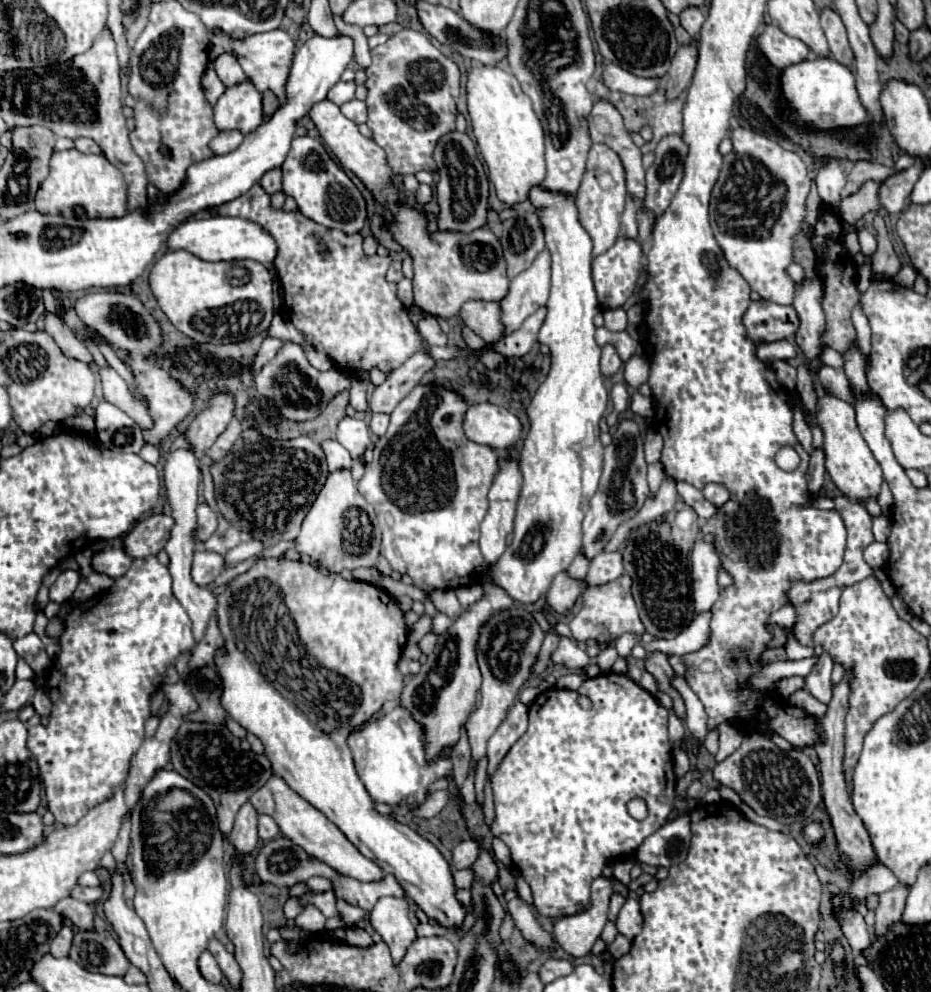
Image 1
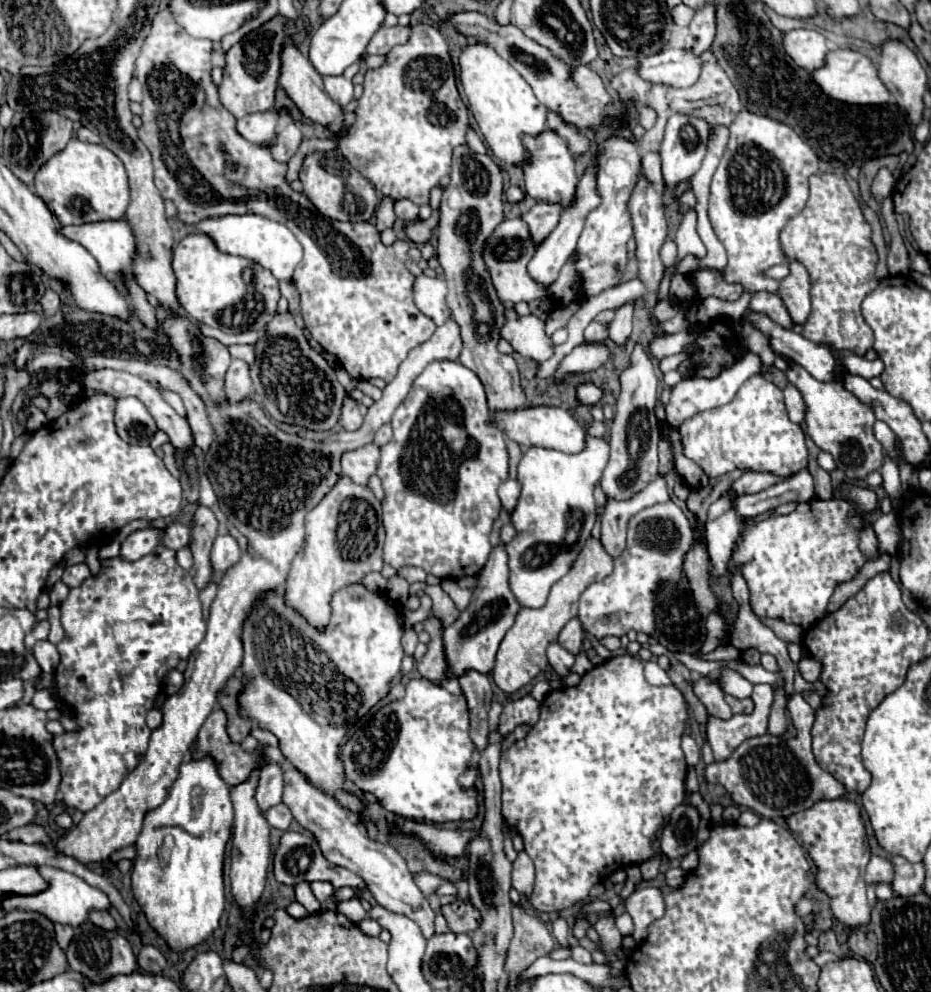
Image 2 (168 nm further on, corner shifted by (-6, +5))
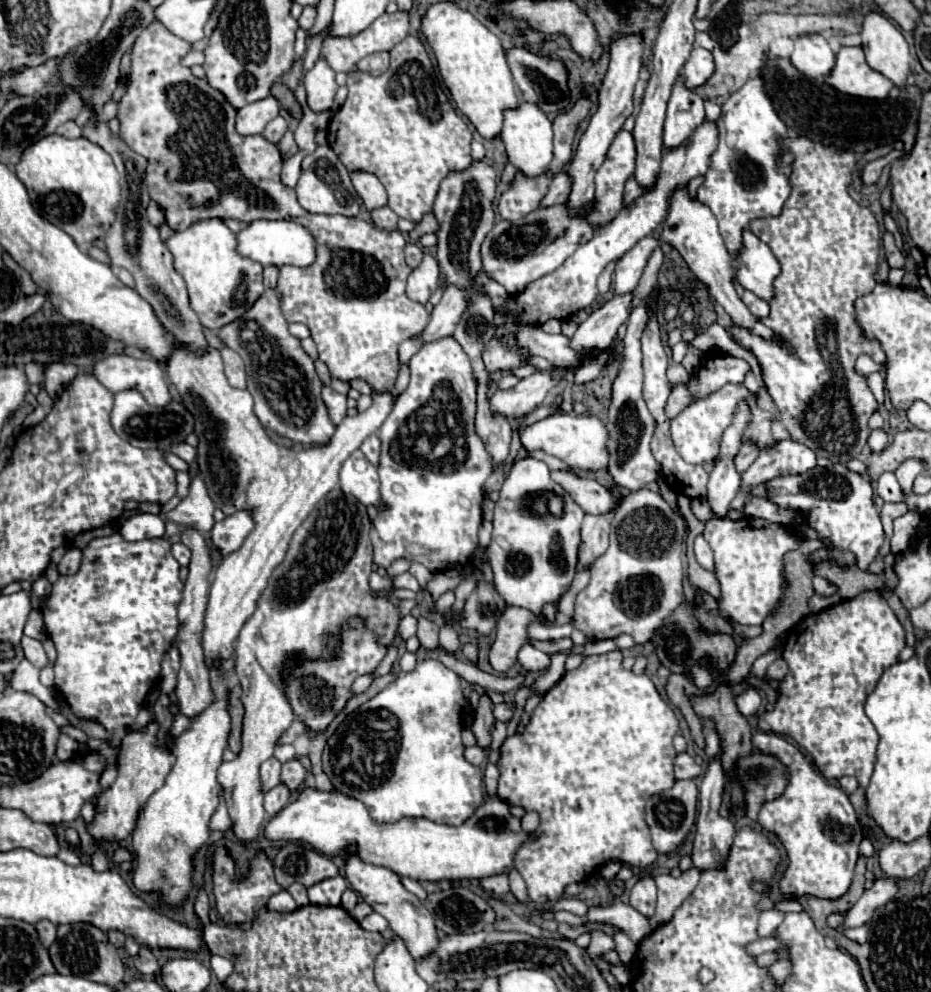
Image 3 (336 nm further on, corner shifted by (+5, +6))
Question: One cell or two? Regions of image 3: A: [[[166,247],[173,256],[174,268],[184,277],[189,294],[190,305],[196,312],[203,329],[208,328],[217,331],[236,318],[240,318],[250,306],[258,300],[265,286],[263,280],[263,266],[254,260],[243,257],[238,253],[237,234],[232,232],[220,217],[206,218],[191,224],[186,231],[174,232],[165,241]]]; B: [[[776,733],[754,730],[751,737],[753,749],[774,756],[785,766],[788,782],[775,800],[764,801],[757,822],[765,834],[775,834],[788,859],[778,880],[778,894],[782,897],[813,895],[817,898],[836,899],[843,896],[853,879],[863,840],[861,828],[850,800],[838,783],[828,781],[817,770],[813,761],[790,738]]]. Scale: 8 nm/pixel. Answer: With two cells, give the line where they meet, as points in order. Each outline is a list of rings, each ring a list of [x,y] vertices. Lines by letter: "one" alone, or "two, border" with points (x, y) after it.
A: one
B: one

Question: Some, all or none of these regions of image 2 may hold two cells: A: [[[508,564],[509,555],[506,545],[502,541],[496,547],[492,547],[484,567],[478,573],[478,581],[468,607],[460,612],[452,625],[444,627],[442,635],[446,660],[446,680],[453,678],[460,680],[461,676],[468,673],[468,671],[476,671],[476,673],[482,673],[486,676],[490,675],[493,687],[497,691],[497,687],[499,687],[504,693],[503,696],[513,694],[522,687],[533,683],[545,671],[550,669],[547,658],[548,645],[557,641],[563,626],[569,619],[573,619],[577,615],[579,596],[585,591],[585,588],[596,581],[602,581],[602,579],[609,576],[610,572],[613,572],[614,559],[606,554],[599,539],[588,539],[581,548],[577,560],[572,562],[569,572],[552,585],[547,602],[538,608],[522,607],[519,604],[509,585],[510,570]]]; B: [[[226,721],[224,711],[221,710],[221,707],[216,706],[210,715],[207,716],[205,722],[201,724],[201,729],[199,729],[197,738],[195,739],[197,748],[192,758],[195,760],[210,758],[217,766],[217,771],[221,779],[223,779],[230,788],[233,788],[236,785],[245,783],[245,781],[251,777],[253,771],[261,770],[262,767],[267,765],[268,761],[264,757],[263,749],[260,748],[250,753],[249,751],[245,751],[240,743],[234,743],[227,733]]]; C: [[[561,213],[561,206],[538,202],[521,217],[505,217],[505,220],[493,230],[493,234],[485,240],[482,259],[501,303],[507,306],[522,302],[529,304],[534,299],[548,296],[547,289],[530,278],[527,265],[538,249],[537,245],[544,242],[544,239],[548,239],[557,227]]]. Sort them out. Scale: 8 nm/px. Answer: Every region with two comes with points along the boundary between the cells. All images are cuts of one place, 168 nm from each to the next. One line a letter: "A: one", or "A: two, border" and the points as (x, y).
A: two, border (522, 608), (514, 616), (512, 624), (504, 633), (496, 648), (490, 675)
B: one
C: two, border (520, 217), (527, 227), (529, 238), (536, 245)

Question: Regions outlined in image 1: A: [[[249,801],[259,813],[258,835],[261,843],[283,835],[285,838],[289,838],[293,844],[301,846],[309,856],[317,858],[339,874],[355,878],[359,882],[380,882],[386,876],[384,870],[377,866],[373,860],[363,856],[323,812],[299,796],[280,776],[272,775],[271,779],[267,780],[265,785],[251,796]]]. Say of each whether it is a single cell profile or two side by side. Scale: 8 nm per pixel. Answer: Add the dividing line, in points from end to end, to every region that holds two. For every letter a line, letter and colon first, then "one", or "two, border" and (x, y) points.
A: two, border (259, 815), (266, 813), (274, 821), (280, 834)

